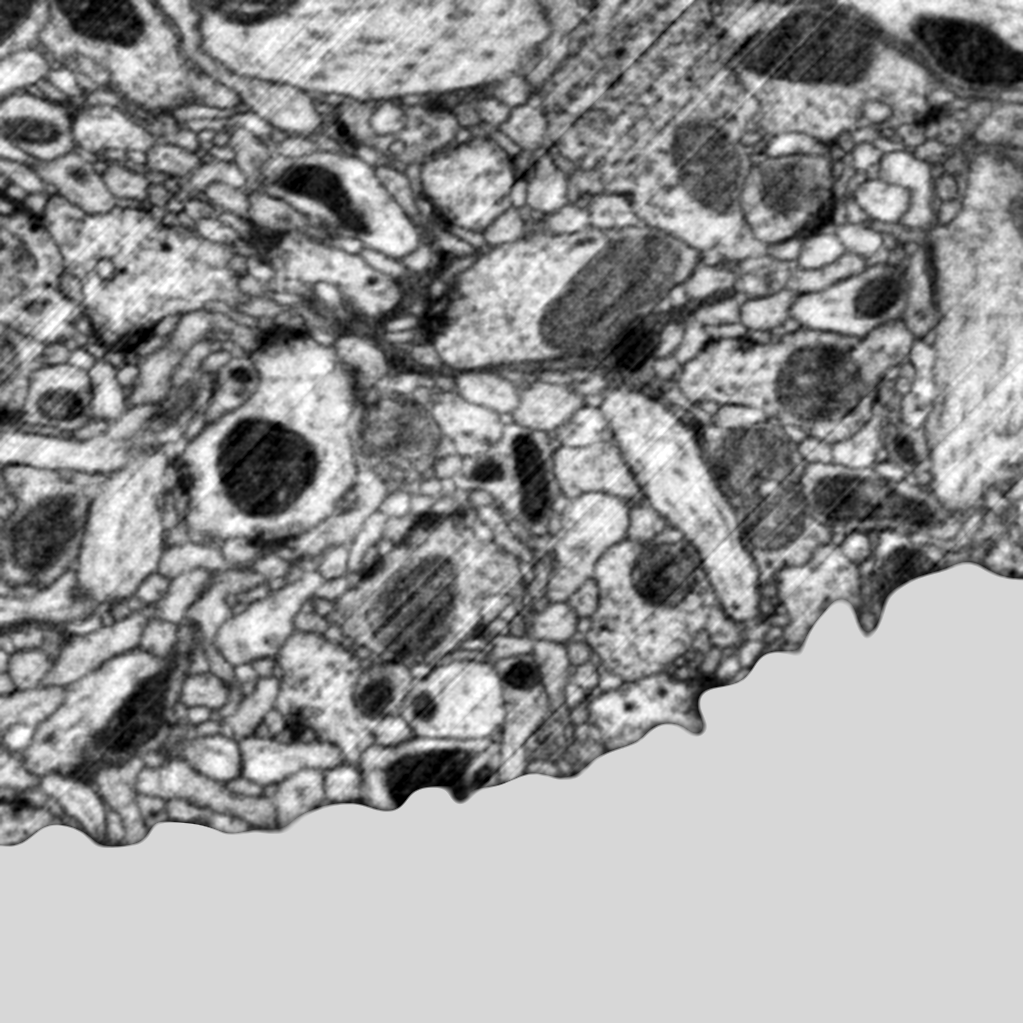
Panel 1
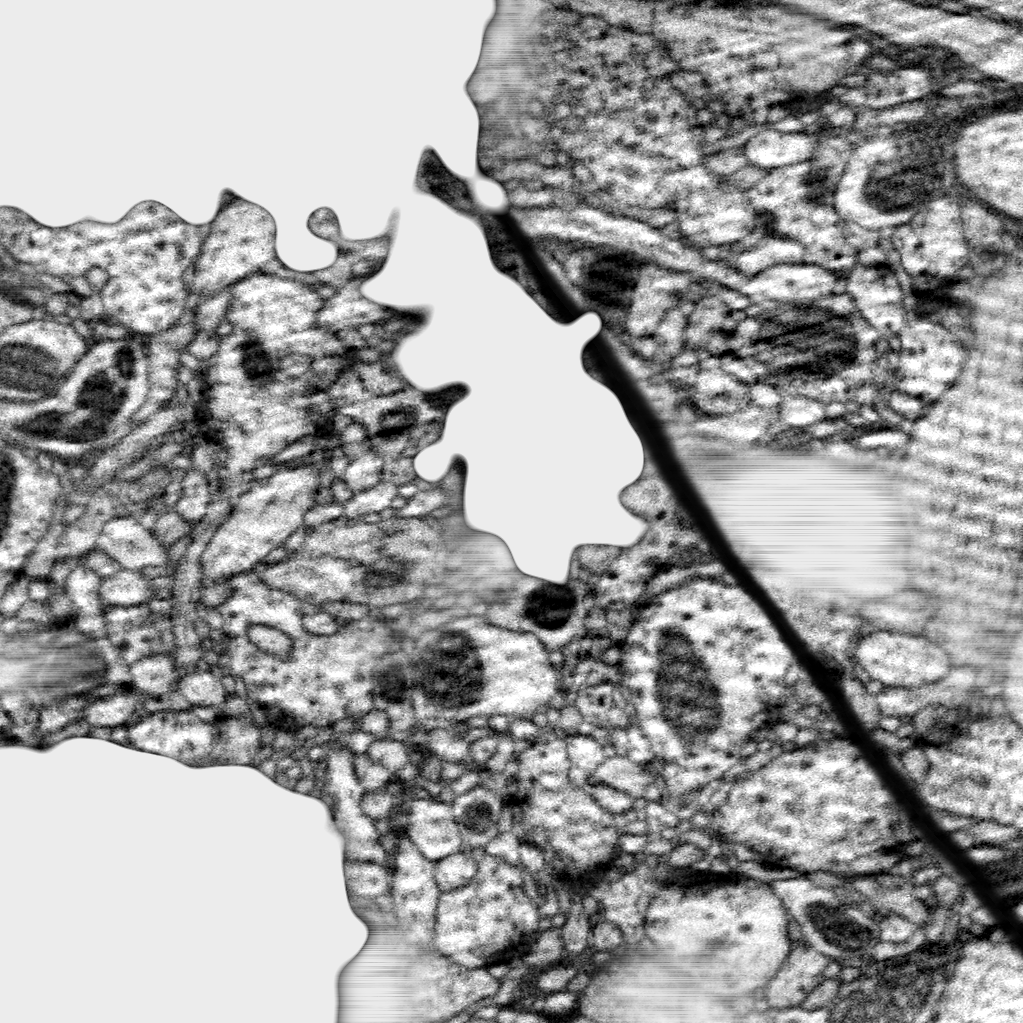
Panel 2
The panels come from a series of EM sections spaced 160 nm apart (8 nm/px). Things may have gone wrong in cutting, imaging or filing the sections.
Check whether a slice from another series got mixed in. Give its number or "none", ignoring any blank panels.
none

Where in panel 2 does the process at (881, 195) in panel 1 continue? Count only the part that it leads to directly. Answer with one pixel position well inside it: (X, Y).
(770, 150)

